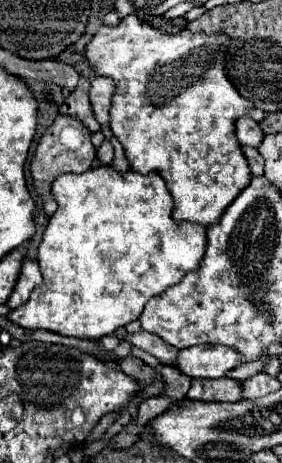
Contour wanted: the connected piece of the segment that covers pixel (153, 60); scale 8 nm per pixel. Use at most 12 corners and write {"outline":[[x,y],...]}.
{"outline":[[126,16],[84,48],[110,128],[176,222],[250,184],[226,34]]}

